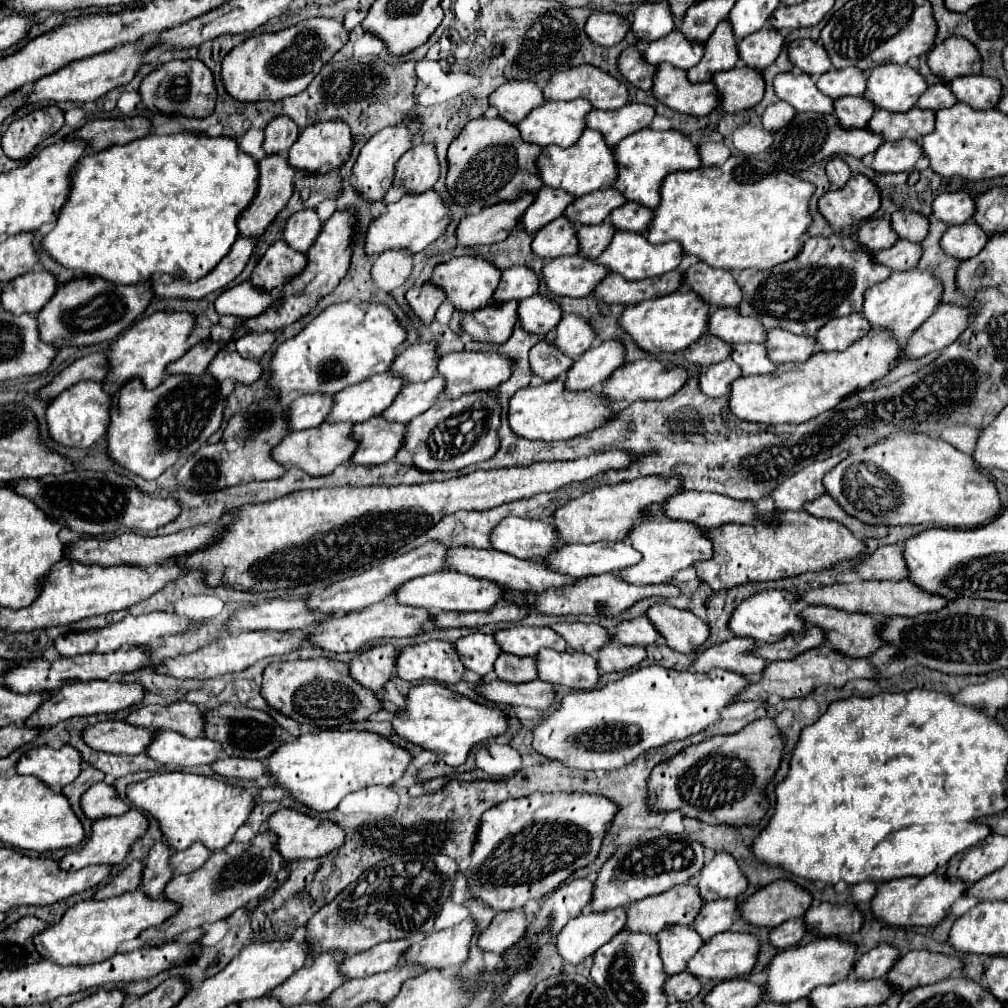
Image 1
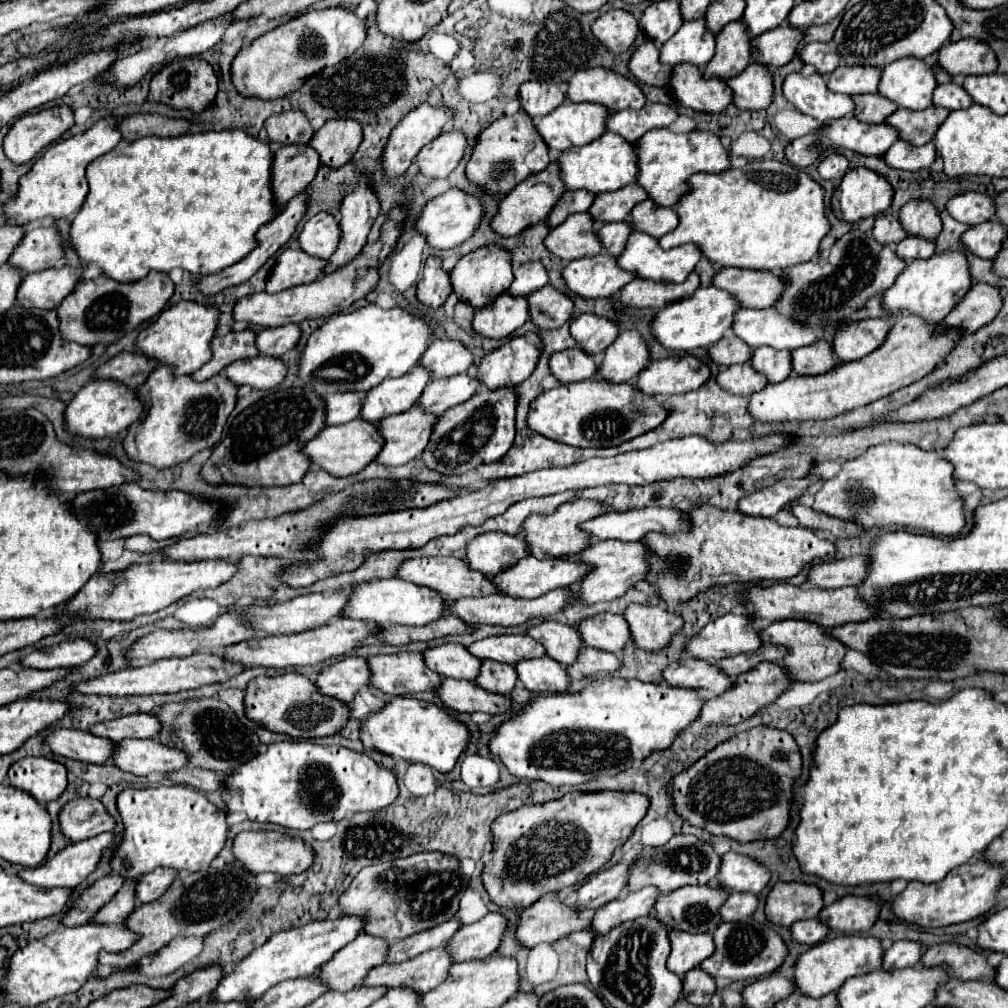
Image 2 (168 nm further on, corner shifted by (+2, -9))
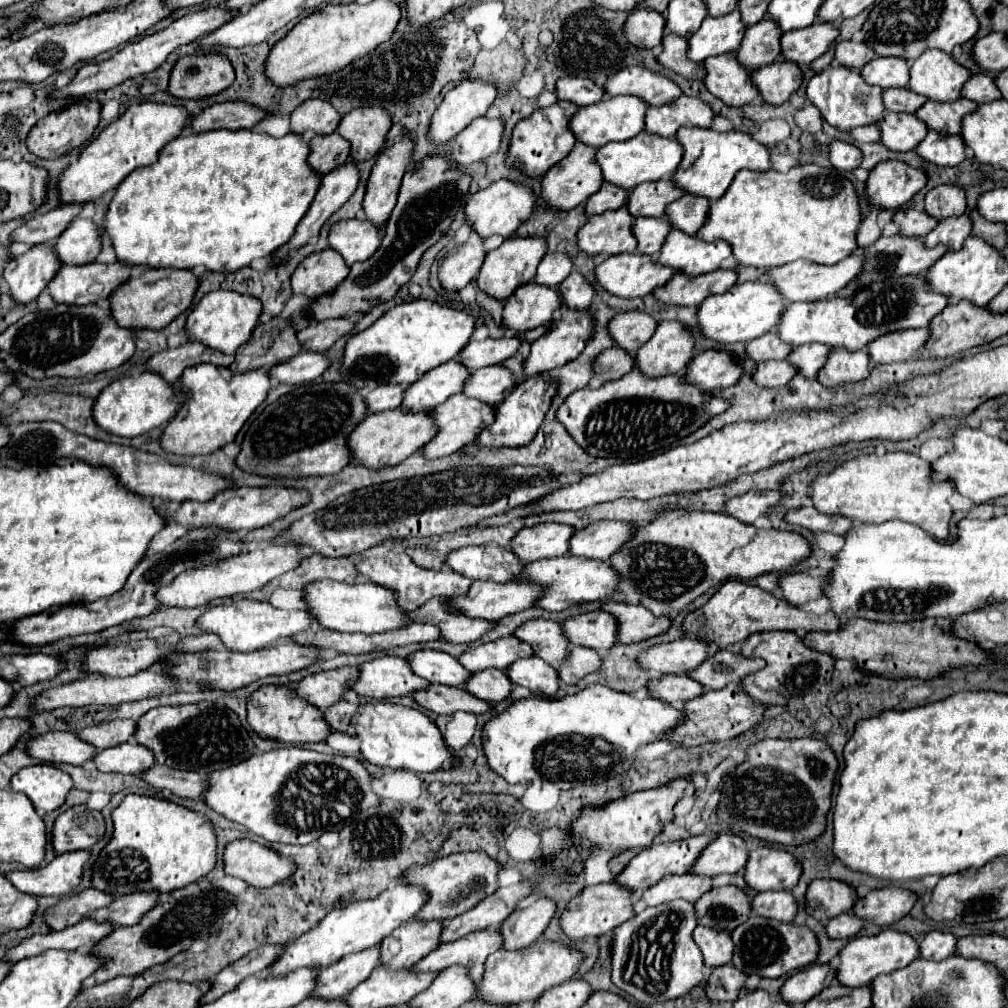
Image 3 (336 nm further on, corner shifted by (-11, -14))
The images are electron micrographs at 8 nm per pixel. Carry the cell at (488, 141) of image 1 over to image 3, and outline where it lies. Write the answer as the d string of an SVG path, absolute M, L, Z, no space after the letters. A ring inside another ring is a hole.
M557 101L545 109L537 109L531 117L521 119L511 135L509 149L507 149L507 167L515 167L527 177L541 177L545 175L553 165L557 165L563 157L569 155L569 151L575 145L575 137L567 129L567 121L577 111L577 105Z

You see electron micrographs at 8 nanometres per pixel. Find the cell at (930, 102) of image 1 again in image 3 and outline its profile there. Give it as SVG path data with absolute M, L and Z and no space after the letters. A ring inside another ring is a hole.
M985 73L973 75L967 81L967 87L963 87L963 95L961 97L963 99L969 99L969 101L975 101L977 105L991 103L995 99L1001 99L999 89L993 83L993 77L991 75L985 75Z

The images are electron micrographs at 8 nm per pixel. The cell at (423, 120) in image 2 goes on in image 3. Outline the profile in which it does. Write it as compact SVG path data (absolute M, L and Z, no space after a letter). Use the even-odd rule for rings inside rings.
M461 81L443 97L441 105L433 113L427 131L429 143L437 147L451 141L473 119L485 115L495 97L497 91L493 85L481 81Z

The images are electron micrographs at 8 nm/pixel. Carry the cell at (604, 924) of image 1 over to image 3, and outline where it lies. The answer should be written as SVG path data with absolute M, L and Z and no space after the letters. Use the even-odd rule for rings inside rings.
M671 875L643 891L641 901L645 901L647 907L655 907L659 903L669 903L675 899L687 899L689 903L695 903L707 889L711 889L711 879L701 875Z

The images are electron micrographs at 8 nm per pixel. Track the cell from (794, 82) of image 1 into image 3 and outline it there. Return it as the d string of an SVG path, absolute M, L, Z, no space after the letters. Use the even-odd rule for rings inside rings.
M841 65L825 67L821 73L817 73L807 83L807 99L821 111L823 119L829 125L837 127L839 131L847 131L847 129L859 127L859 125L871 125L871 123L877 123L879 119L883 119L885 109L883 109L881 93L883 93L883 89L867 85L861 79L859 71L851 71Z

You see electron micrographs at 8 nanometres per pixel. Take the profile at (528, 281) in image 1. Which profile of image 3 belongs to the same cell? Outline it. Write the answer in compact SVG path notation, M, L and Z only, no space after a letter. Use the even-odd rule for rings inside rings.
M547 253L539 267L537 275L531 279L537 285L545 285L551 289L557 289L557 285L571 273L571 259L561 253Z

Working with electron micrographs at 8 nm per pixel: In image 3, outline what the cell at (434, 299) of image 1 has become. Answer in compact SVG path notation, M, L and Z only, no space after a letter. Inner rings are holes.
M471 233L465 245L453 247L439 265L439 283L445 291L461 291L479 273L485 259L483 239Z

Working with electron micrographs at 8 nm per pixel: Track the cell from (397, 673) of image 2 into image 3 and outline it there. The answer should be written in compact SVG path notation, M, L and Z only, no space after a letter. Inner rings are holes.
M379 657L363 663L359 671L361 675L351 689L363 697L389 699L413 695L413 691L427 689L429 685L411 671L411 665L403 657Z

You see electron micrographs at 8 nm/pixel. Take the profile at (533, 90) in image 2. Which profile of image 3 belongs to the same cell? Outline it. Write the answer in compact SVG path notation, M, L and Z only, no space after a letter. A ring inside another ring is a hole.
M581 77L559 79L555 85L555 93L557 93L557 101L569 101L575 103L577 107L597 103L605 95L605 91L597 87L591 79L581 79Z

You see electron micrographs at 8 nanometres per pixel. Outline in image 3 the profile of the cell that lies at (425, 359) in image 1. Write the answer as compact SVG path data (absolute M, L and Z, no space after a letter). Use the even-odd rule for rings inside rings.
M515 337L509 339L483 339L483 341L469 341L467 347L457 355L457 361L467 367L469 371L481 369L481 367L491 367L513 353L517 353L521 341Z

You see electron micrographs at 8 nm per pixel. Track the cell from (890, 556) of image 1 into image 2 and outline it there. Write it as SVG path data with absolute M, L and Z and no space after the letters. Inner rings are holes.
M850 556L842 560L822 562L812 566L806 582L814 584L820 590L858 586L858 582L862 582L862 576L866 576L866 566L868 566L866 556Z

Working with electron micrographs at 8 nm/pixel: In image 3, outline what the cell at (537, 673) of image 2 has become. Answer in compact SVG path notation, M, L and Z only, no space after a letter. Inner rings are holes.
M539 657L519 659L517 663L511 665L507 675L515 685L527 687L535 695L553 697L559 691L559 673L557 673L557 669L553 669L549 663L545 663Z

